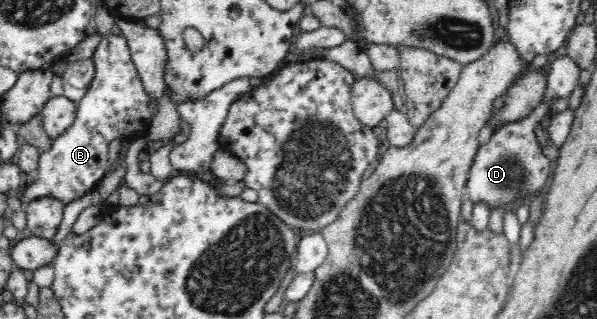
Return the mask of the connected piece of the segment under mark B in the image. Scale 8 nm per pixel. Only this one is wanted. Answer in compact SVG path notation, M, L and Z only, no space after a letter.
M103 35L92 61L94 76L85 96L75 102L73 125L53 139L47 150L40 152L37 178L18 193L22 210L32 200L41 197L53 197L68 203L91 192L107 174L109 144L113 140L131 142L131 139L145 138L147 127L158 114L159 100L147 94L123 36Z

